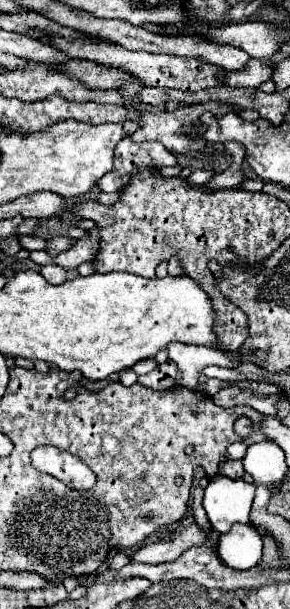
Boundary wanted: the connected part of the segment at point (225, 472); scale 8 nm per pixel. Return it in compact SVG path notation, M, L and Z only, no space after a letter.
M226 460L226 462L218 468L218 472L216 472L216 476L228 476L228 478L232 478L232 480L242 478L242 474L244 474L242 460Z

